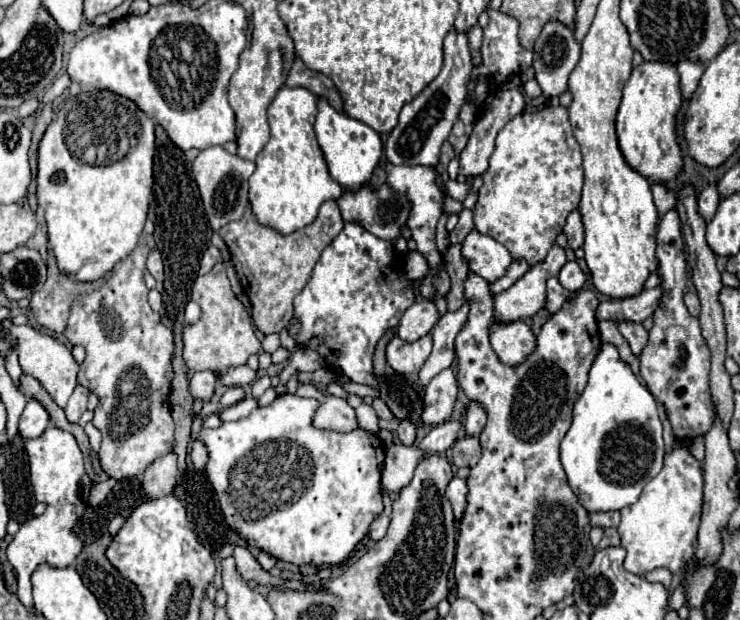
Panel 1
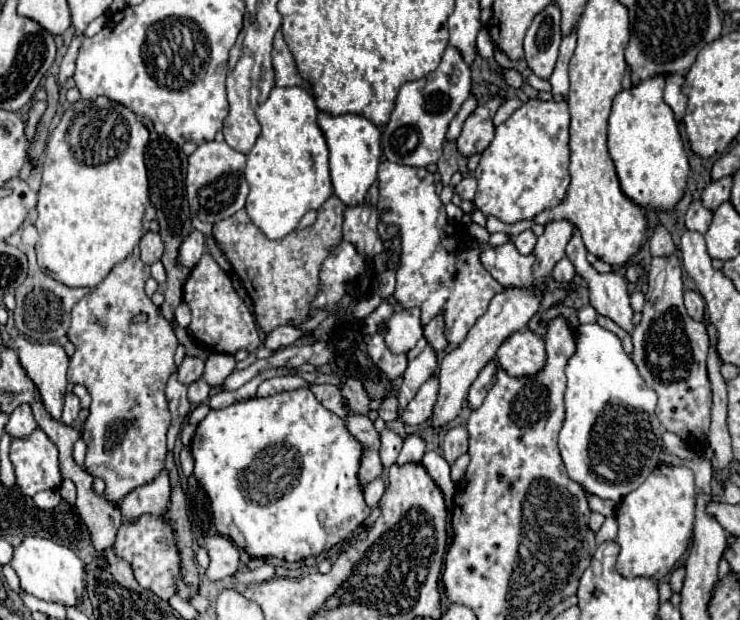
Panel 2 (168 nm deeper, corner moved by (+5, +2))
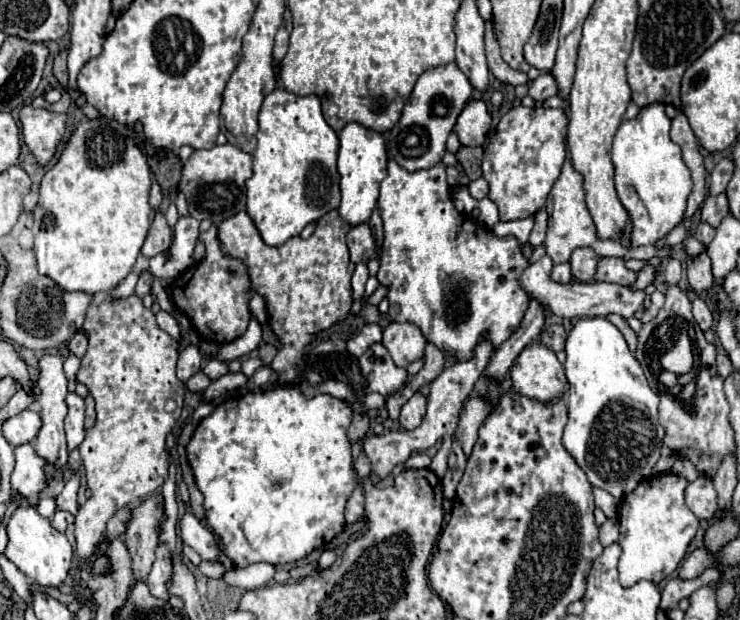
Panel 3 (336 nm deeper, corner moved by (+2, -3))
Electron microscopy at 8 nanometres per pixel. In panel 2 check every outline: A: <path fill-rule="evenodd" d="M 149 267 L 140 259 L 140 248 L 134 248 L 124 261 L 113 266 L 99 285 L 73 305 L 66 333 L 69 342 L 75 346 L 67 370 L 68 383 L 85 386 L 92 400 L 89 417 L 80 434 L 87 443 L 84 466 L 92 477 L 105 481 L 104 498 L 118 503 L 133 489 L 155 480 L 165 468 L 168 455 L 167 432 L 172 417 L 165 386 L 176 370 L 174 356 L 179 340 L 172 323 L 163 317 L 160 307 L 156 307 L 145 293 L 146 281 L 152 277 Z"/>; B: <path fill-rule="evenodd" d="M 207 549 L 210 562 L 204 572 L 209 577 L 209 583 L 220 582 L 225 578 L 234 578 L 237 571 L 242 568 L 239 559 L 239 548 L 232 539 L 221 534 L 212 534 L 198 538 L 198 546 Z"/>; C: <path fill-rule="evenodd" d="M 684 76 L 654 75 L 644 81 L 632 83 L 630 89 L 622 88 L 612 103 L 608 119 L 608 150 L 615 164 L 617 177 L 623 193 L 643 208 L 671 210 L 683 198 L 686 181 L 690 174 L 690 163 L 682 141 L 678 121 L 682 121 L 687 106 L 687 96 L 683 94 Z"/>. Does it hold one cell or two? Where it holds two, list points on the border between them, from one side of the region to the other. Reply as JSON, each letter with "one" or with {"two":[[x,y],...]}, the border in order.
{"A":"one","B":"one","C":{"two":[[666,76],[663,100],[678,120]]}}

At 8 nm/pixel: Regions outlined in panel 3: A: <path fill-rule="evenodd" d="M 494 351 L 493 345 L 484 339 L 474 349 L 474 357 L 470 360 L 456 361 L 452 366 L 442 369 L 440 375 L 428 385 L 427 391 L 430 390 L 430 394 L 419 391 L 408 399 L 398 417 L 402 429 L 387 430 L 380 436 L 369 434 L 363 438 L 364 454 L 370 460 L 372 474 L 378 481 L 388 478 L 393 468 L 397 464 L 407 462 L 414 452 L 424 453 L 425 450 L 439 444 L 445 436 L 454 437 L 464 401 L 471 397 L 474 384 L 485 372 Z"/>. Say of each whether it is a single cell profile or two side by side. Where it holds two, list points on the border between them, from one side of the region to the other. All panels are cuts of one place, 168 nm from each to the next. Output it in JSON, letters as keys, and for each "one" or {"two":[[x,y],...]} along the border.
{"A":{"two":[[426,394],[425,413],[419,424],[412,429],[402,428]]}}

